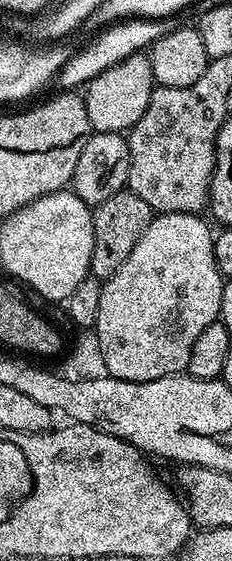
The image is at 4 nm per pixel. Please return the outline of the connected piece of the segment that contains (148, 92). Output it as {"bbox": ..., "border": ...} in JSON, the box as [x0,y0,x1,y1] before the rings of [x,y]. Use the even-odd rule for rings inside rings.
{"bbox":[81,53,155,134],"border":[[[145,53],[132,54],[118,63],[109,64],[85,84],[86,94],[81,95],[84,108],[88,112],[91,131],[100,134],[129,132],[140,120],[140,116],[144,116],[148,100],[152,100],[152,92],[155,89],[152,66]]]}

